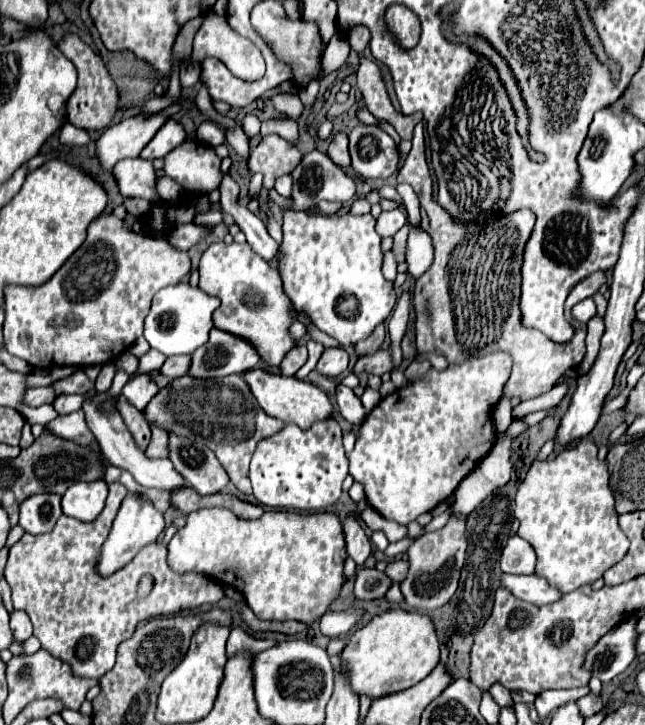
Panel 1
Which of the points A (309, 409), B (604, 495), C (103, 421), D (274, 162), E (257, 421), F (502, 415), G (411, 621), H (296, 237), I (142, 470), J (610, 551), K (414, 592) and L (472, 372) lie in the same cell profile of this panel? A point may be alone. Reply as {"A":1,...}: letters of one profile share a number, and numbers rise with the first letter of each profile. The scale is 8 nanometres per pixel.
{"A":1,"B":2,"C":3,"D":4,"E":5,"F":6,"G":7,"H":8,"I":3,"J":2,"K":9,"L":10}

